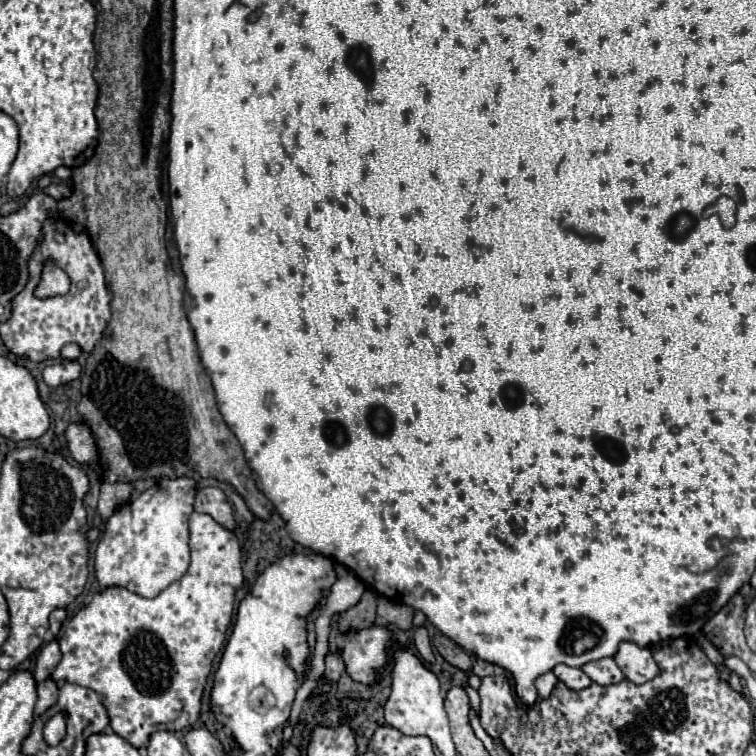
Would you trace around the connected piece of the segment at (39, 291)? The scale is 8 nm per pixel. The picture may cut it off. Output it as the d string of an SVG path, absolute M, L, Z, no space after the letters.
M52 268L52 270L42 272L42 278L40 278L38 286L34 288L34 296L38 296L38 298L58 296L58 294L66 294L68 288L70 288L68 274L60 268Z

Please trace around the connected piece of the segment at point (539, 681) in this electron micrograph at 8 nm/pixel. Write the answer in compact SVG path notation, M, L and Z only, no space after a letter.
M546 672L540 678L536 678L536 688L538 688L540 698L548 698L550 692L552 692L552 688L556 686L556 682L558 682L558 678L552 672Z

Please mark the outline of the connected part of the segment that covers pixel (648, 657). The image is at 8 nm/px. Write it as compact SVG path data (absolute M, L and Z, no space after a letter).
M622 642L614 660L620 666L620 670L624 672L626 680L630 680L634 684L644 684L660 672L650 650L640 648L634 642Z

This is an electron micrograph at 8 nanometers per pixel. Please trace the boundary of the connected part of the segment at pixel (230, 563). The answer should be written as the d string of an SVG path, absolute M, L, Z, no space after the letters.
M208 514L190 516L192 562L188 572L172 582L156 598L142 598L122 586L110 586L92 596L92 600L70 620L58 638L62 660L52 680L68 680L92 688L106 706L110 728L140 748L156 730L166 730L184 710L186 694L202 692L212 672L212 660L220 652L234 610L234 594L242 586L242 550L234 532L222 528Z

